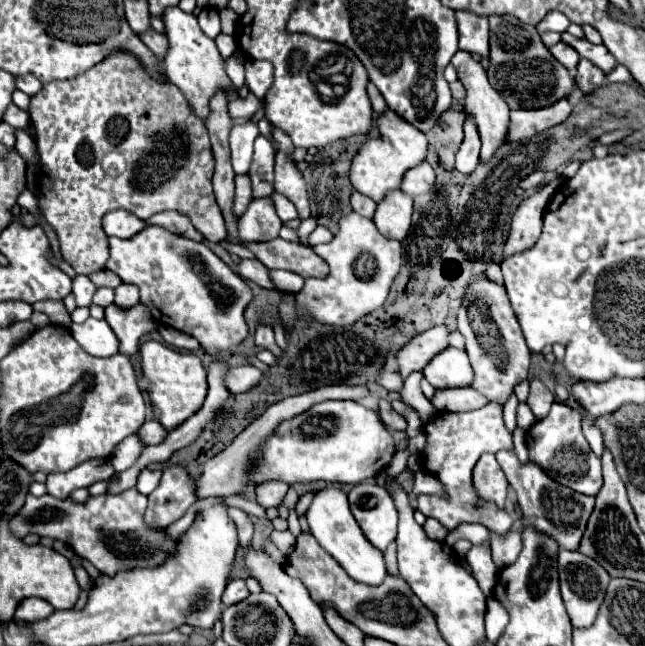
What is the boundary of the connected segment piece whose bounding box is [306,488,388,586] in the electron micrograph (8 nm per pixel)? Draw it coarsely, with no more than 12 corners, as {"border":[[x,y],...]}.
{"border":[[340,488],[308,512],[318,544],[354,578],[382,584],[386,560]]}

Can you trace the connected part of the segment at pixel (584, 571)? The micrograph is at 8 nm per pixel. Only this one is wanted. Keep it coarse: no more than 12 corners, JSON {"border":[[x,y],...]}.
{"border":[[560,550],[558,572],[572,626],[594,622],[610,574]]}

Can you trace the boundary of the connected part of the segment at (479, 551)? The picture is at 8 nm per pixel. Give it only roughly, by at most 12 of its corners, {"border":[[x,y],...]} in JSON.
{"border":[[490,544],[472,546],[466,560],[482,592],[492,596],[499,573]]}

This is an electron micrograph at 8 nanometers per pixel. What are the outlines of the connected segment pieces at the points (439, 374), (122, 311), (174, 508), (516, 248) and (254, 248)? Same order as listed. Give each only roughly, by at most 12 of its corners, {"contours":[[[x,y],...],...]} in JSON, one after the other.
{"contours":[[[446,348],[422,372],[438,390],[468,388],[468,354]],[[144,304],[106,306],[106,322],[120,338],[120,354],[134,356],[138,340],[156,330]],[[166,466],[148,494],[144,520],[168,528],[196,500],[184,466]],[[560,184],[528,196],[512,216],[504,258],[538,240],[544,210]],[[242,242],[266,268],[322,278],[328,264],[300,242]]]}

